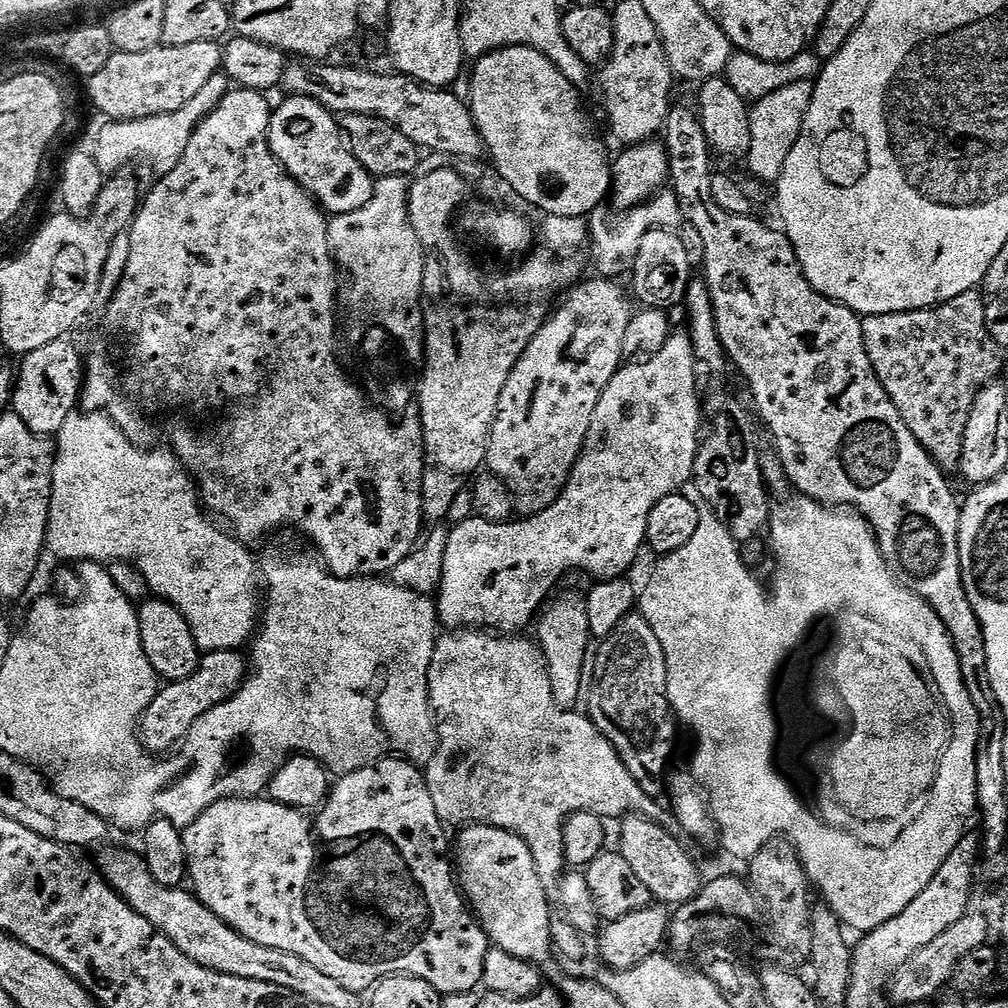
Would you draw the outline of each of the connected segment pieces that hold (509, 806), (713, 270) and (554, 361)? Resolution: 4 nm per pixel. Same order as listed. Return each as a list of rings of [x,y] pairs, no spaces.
[[[448,630],[437,639],[434,646],[434,658],[430,662],[428,671],[428,697],[432,699],[432,710],[439,721],[440,741],[436,743],[434,758],[426,765],[426,779],[430,798],[434,798],[434,810],[438,810],[438,818],[444,825],[489,824],[522,838],[522,842],[526,842],[526,846],[530,846],[530,854],[534,854],[534,866],[538,870],[538,878],[542,878],[545,888],[552,890],[559,885],[566,872],[564,824],[574,813],[595,812],[601,818],[609,818],[608,816],[623,818],[629,814],[644,816],[645,819],[652,820],[653,823],[670,833],[675,833],[678,825],[671,807],[664,805],[663,808],[657,797],[646,794],[646,790],[642,790],[642,786],[638,786],[638,782],[634,782],[634,778],[630,778],[630,770],[626,770],[614,745],[597,730],[587,715],[579,716],[579,711],[558,706],[558,702],[554,698],[554,686],[550,684],[550,670],[546,666],[544,652],[535,639],[523,640],[522,637],[523,635],[520,634],[493,634],[488,630]]]
[[[692,108],[668,109],[662,143],[668,150],[671,191],[682,206],[685,221],[692,223],[700,235],[700,248],[704,251],[702,279],[707,282],[714,302],[718,338],[735,371],[737,368],[744,375],[752,391],[755,415],[763,427],[764,424],[768,427],[776,443],[774,455],[782,462],[789,485],[797,488],[795,491],[801,496],[825,506],[855,510],[868,521],[892,575],[903,587],[925,600],[946,626],[956,644],[966,690],[970,690],[970,698],[974,698],[980,713],[987,713],[993,698],[990,670],[986,666],[986,642],[960,577],[958,526],[962,504],[959,499],[956,501],[948,485],[949,477],[932,461],[918,438],[910,434],[882,382],[878,382],[866,354],[861,317],[810,286],[794,246],[779,227],[767,228],[755,215],[730,214],[713,202],[714,152],[709,148],[699,115]]]
[[[591,279],[577,284],[555,305],[498,398],[486,468],[506,482],[521,517],[554,506],[584,449],[598,398],[625,363],[622,340],[634,313],[633,301],[615,279]]]

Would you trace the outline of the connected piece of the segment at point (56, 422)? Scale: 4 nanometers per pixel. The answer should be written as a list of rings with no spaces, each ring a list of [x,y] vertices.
[[[65,338],[46,342],[46,346],[27,352],[19,361],[20,373],[14,376],[11,411],[39,436],[55,437],[62,422],[77,411],[82,400],[82,352]]]

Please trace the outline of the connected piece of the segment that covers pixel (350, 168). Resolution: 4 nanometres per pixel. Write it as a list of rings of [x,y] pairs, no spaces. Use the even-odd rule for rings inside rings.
[[[289,95],[273,107],[268,141],[276,161],[314,197],[329,217],[362,210],[374,194],[374,177],[354,158],[337,117],[305,96]]]

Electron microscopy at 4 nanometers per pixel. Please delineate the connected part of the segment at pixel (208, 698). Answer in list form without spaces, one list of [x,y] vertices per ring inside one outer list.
[[[236,650],[205,652],[200,657],[198,670],[194,670],[190,678],[165,683],[164,689],[153,700],[147,701],[138,720],[138,735],[149,753],[171,753],[177,745],[189,739],[193,724],[198,723],[210,710],[221,707],[236,695],[236,691],[244,685],[246,679],[246,660],[244,668],[244,660],[240,655]]]

